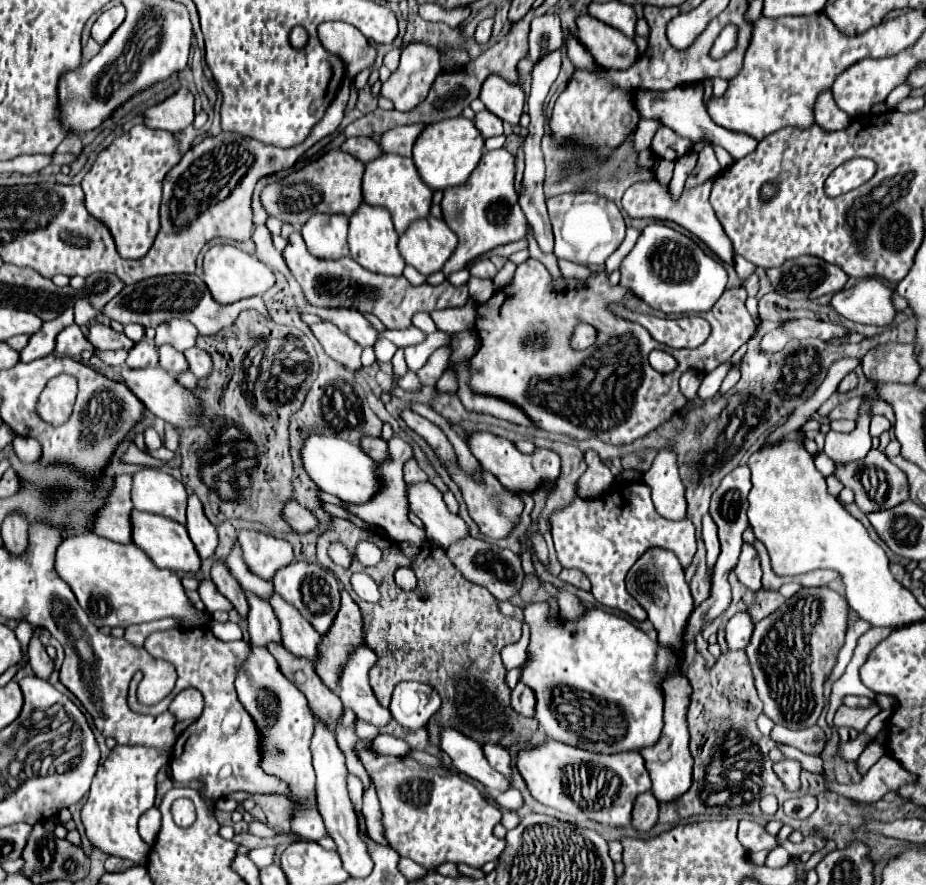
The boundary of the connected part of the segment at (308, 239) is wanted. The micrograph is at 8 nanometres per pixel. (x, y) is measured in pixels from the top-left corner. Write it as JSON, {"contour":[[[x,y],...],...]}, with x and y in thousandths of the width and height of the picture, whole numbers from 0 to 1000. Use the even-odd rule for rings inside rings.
{"contour":[[[341,241],[326,256],[326,268],[333,284],[346,293],[367,293],[374,290],[376,275],[376,245],[374,243],[354,243]]]}

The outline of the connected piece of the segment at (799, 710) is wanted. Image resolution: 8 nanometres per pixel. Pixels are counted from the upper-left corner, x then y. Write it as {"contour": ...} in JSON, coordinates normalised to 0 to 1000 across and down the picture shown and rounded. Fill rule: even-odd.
{"contour":[[[896,663],[864,666],[842,688],[838,688],[836,693],[816,704],[806,738],[812,749],[819,785],[825,794],[825,808],[829,808],[836,817],[842,817],[851,824],[870,824],[881,819],[890,799],[890,767],[903,751],[903,740],[911,729],[914,711],[916,711],[916,681],[905,668]]]}

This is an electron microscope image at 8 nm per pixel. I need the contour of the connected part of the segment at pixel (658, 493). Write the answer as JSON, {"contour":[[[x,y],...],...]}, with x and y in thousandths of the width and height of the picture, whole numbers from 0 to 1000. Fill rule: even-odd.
{"contour":[[[728,505],[711,510],[704,528],[695,534],[695,546],[704,553],[708,577],[719,586],[741,586],[739,548],[732,537]]]}

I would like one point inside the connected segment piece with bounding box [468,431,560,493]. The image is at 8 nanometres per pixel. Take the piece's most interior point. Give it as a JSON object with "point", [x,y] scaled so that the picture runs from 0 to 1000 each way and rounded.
{"point":[559,533]}

